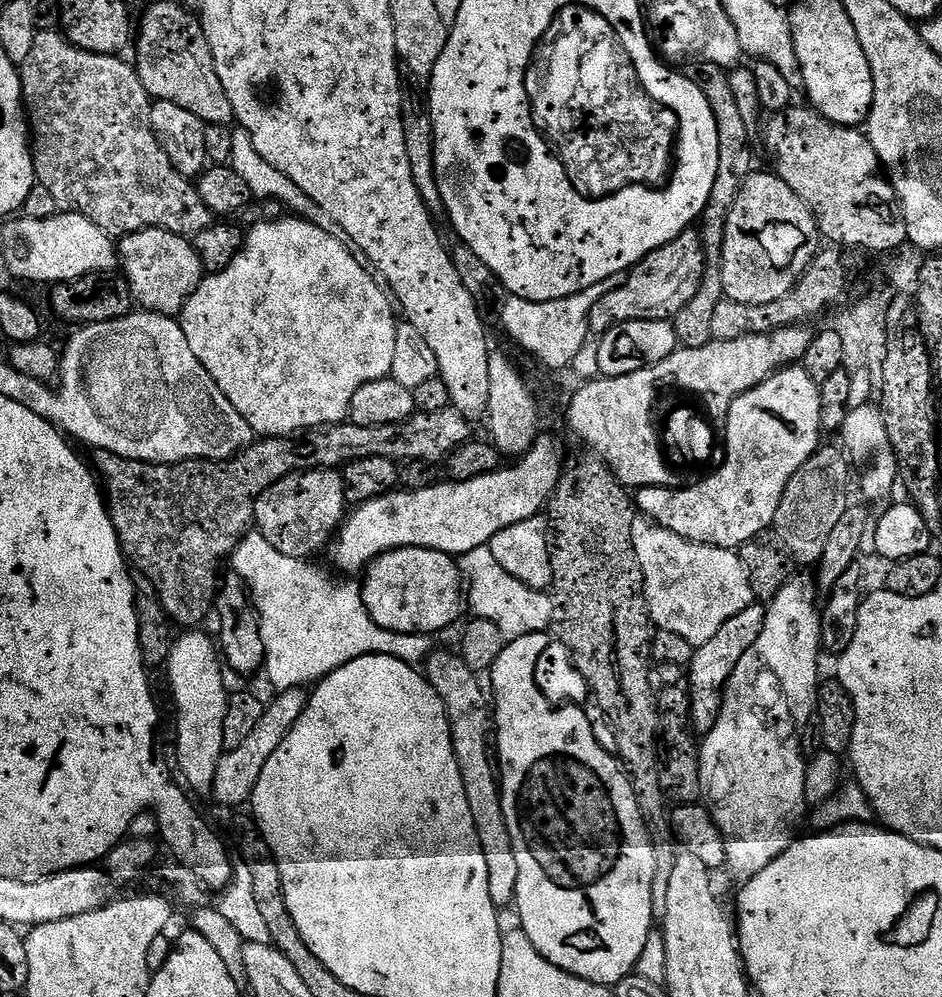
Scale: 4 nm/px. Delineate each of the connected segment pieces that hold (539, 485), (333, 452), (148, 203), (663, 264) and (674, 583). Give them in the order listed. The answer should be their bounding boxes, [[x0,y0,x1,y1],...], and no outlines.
[[331,434,562,573],[94,406,474,630],[18,31,213,238],[588,228,704,334],[632,518,754,646]]

